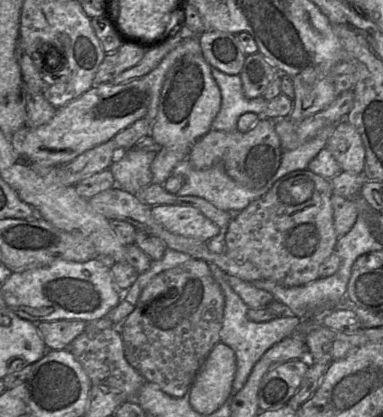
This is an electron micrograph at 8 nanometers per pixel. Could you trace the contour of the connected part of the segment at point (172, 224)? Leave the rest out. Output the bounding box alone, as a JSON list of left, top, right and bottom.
[151,204,220,242]

